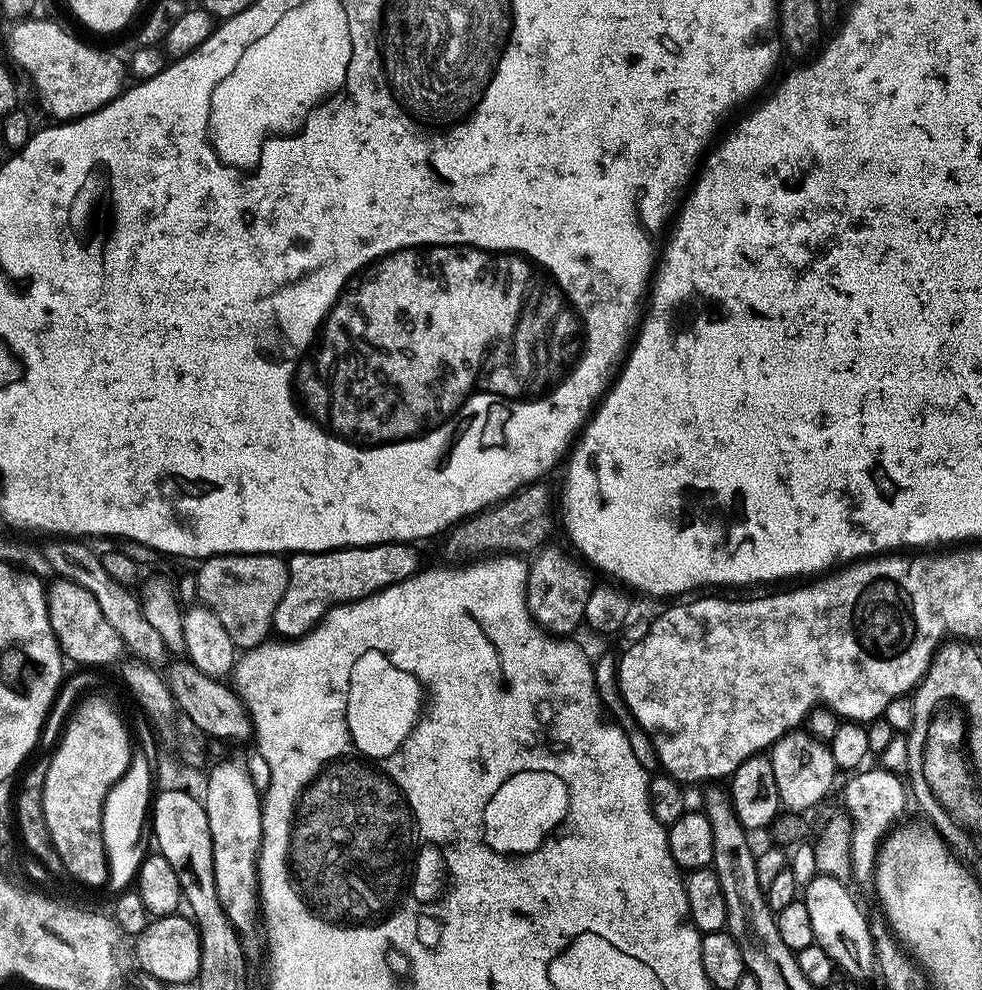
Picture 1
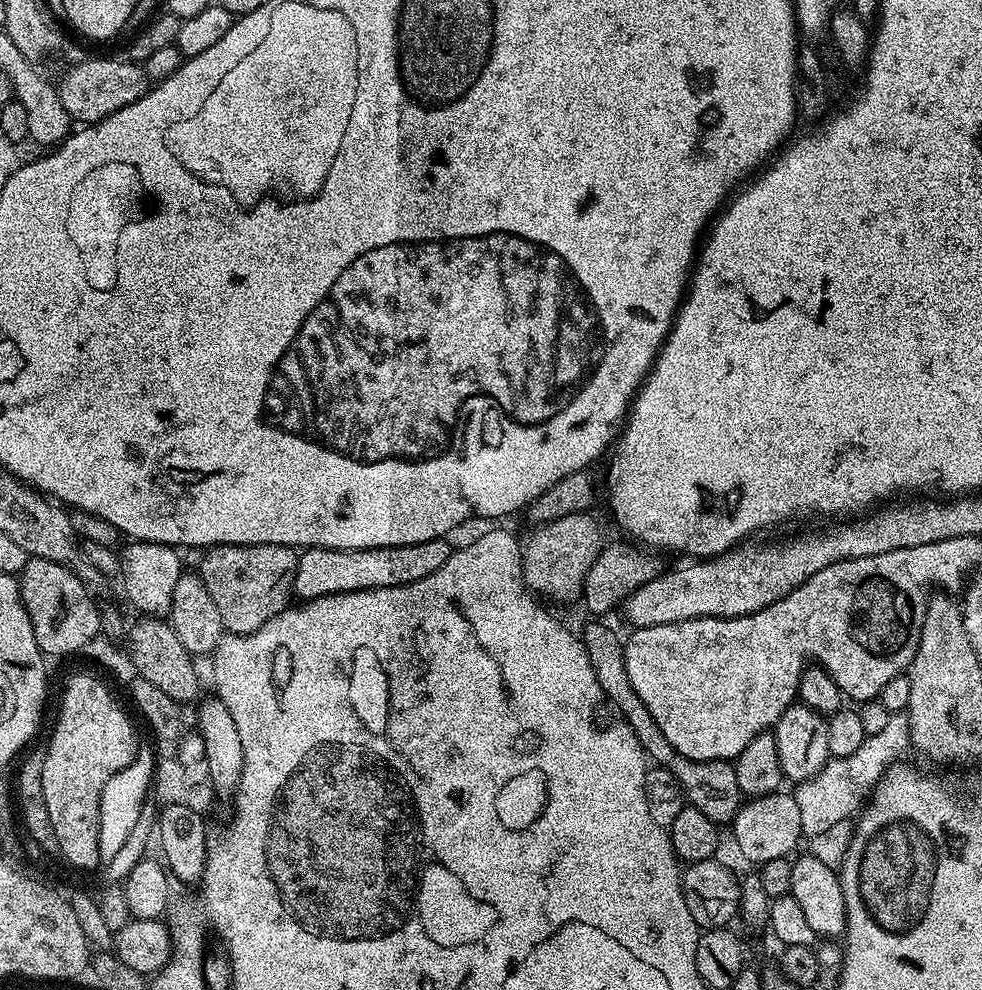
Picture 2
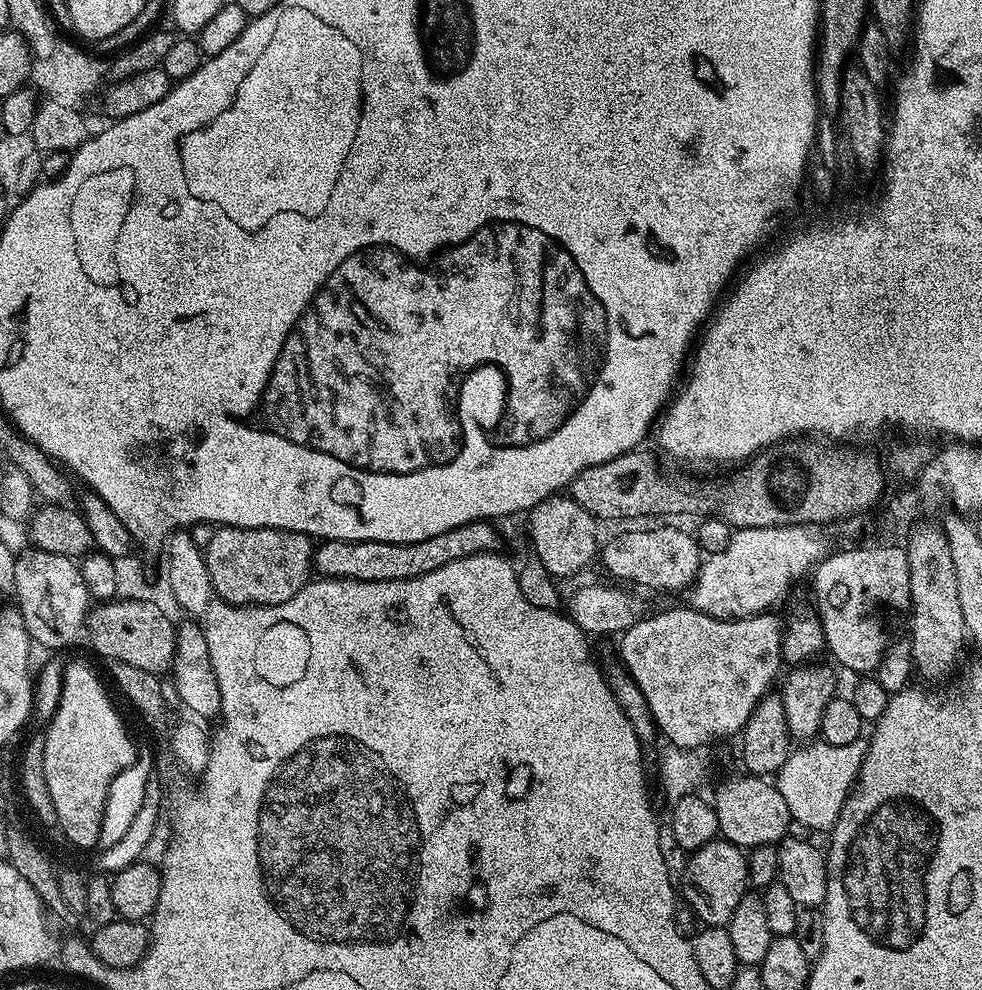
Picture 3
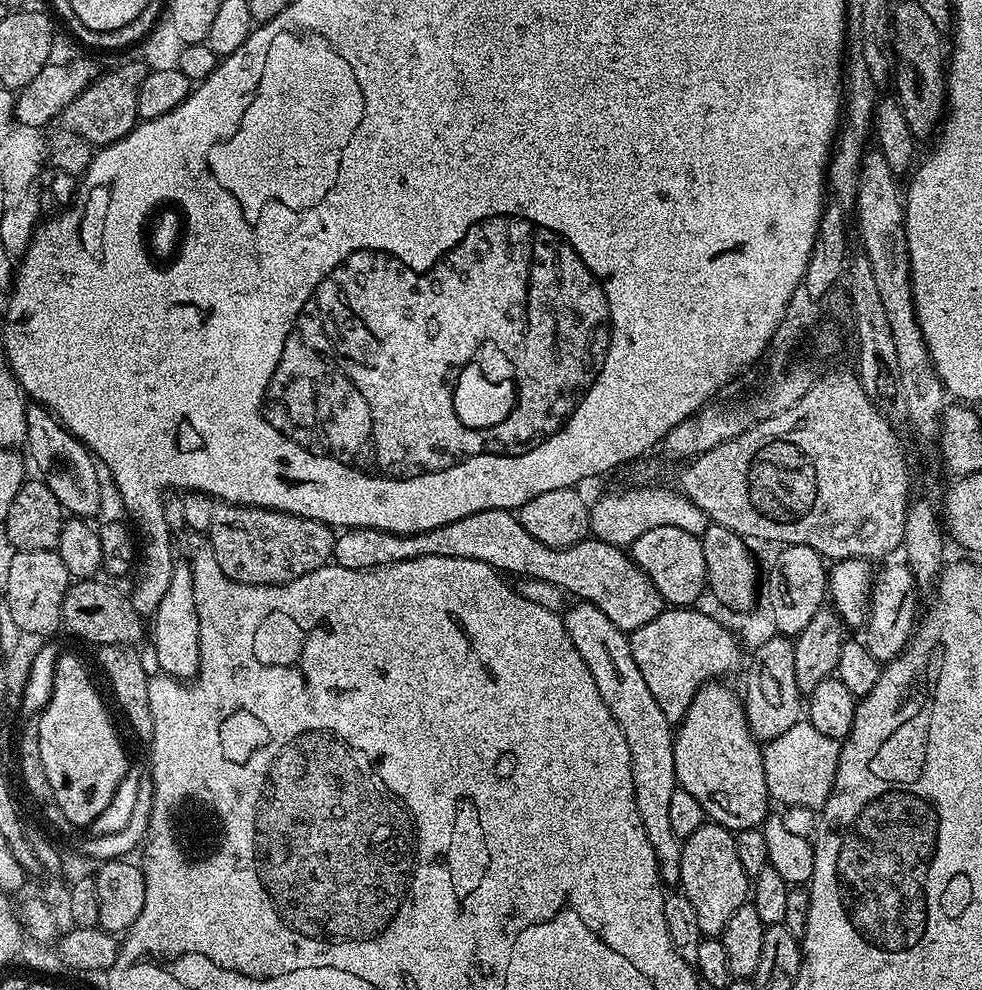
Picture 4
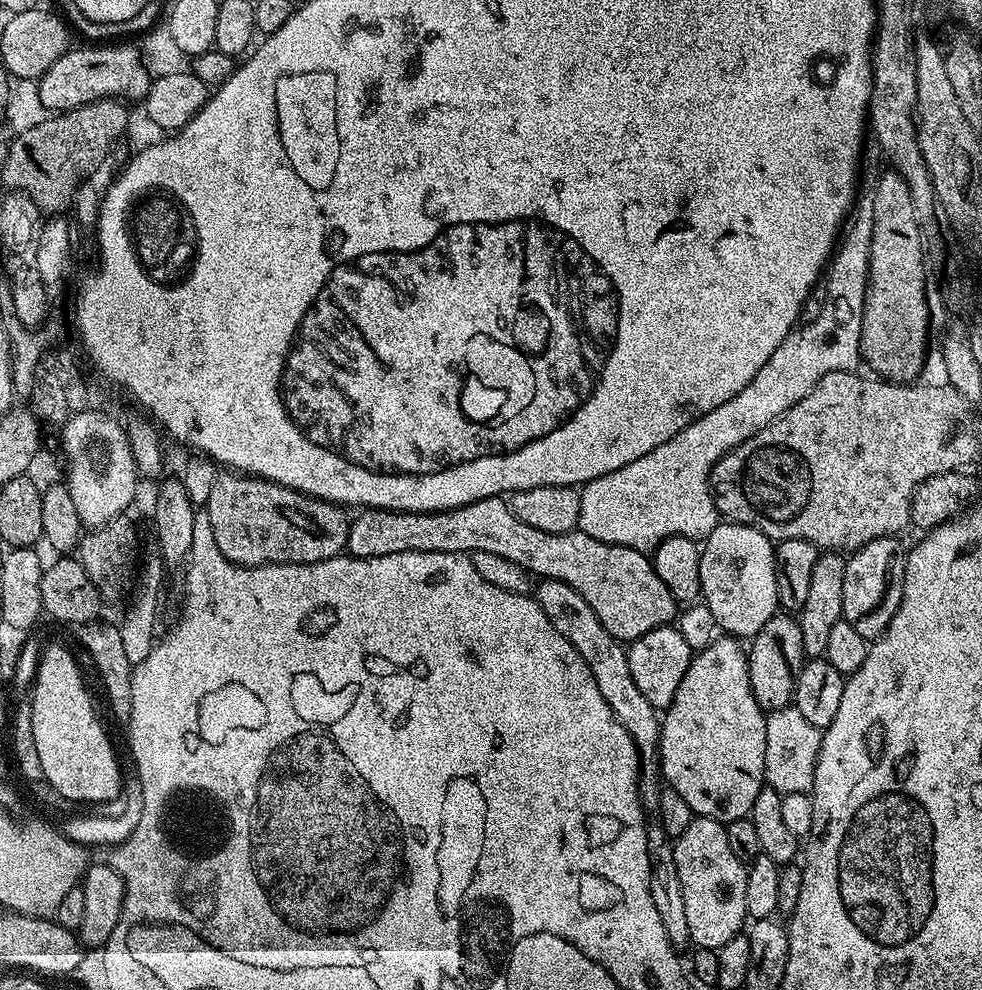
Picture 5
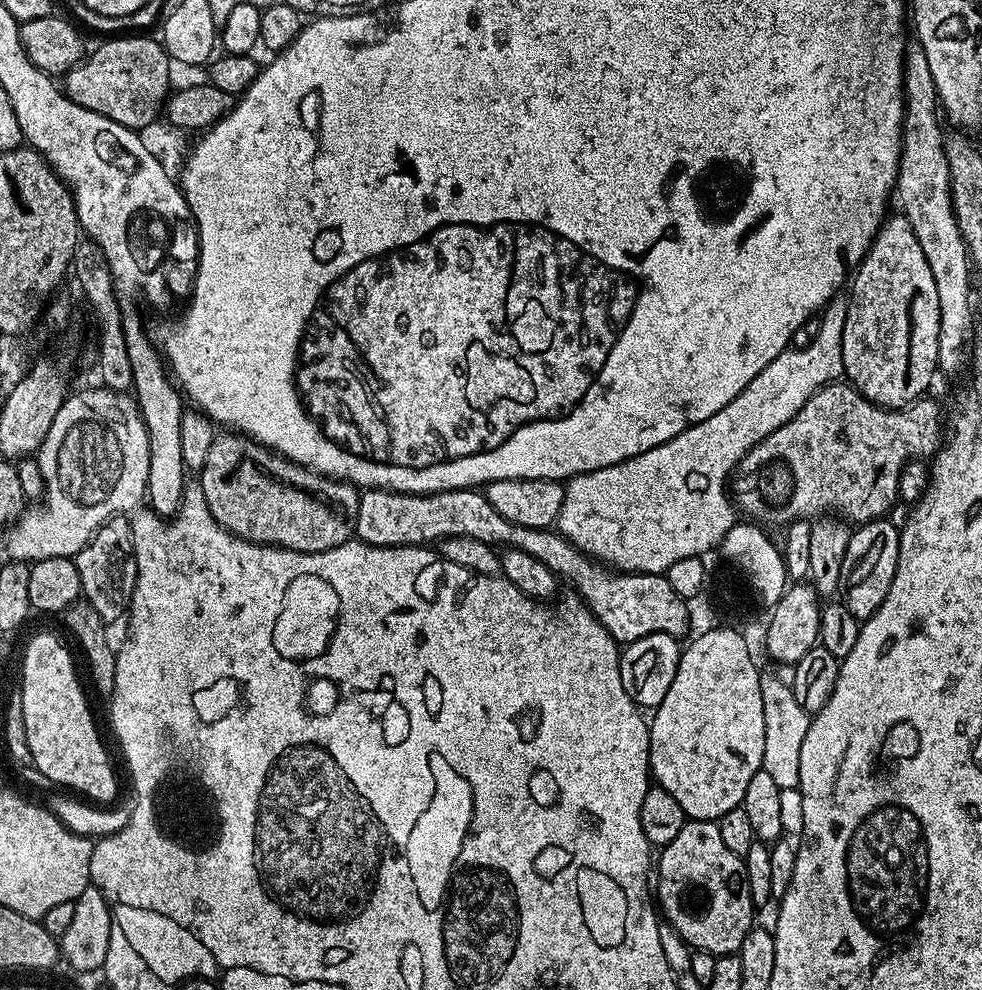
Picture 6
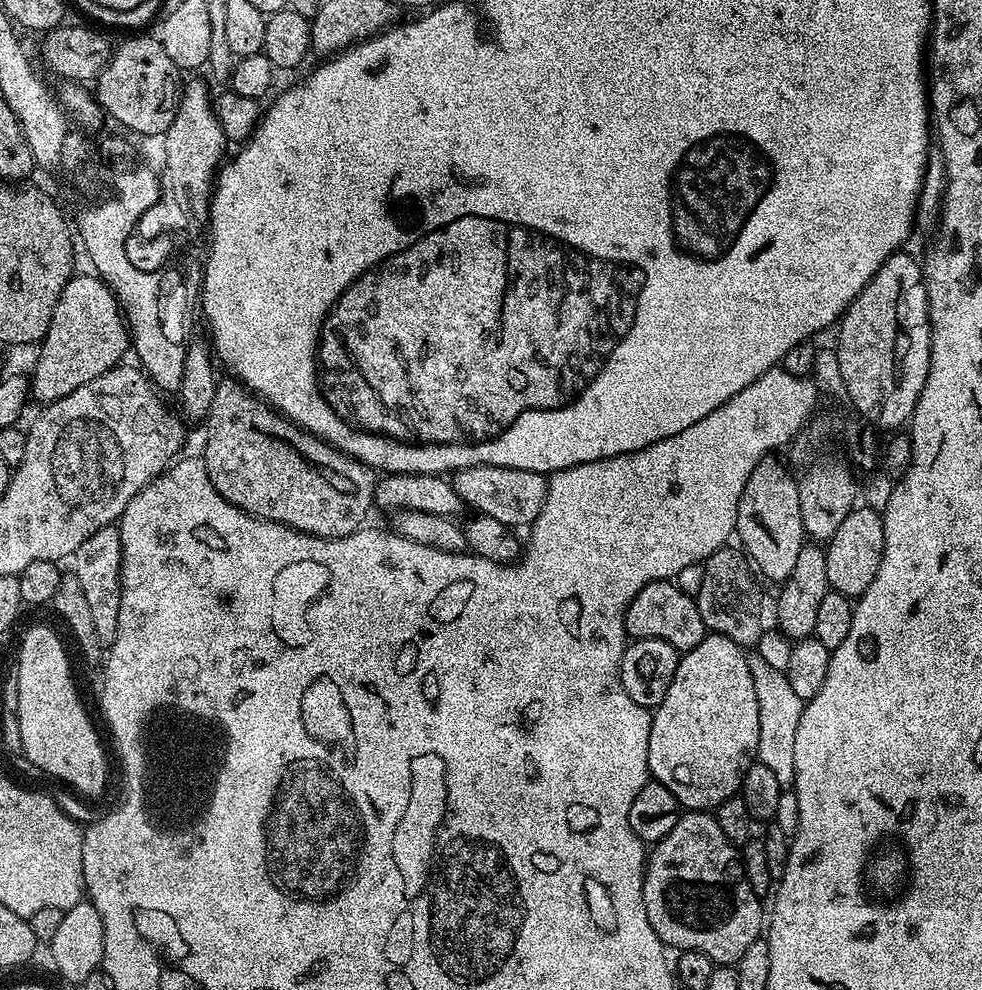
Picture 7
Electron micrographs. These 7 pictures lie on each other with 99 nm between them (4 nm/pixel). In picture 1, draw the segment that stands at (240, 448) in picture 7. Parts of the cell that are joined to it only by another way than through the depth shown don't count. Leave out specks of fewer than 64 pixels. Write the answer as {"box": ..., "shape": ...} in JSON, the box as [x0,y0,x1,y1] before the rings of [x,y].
{"box":[194,552,288,649],"shape":[[[263,552],[210,556],[194,573],[196,600],[218,616],[237,649],[256,648],[269,639],[274,610],[278,610],[278,602],[282,602],[282,594],[286,594],[288,562],[283,555]]]}

